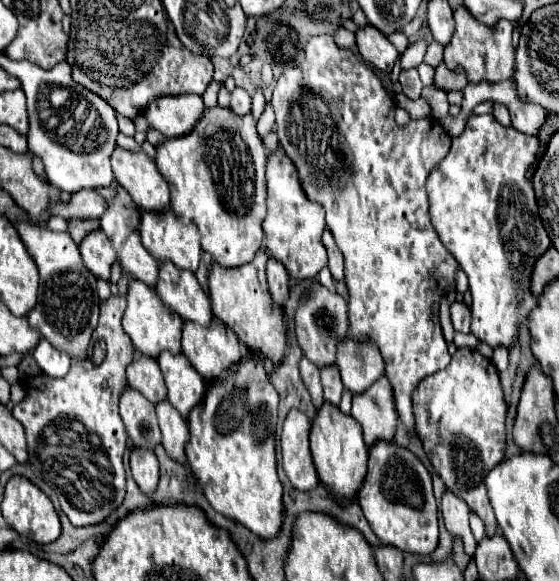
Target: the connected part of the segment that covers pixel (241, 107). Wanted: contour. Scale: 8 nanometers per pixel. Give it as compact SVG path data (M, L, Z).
M236 87L236 89L232 91L232 103L230 103L230 109L232 109L236 115L248 113L248 93L246 93L246 89Z

